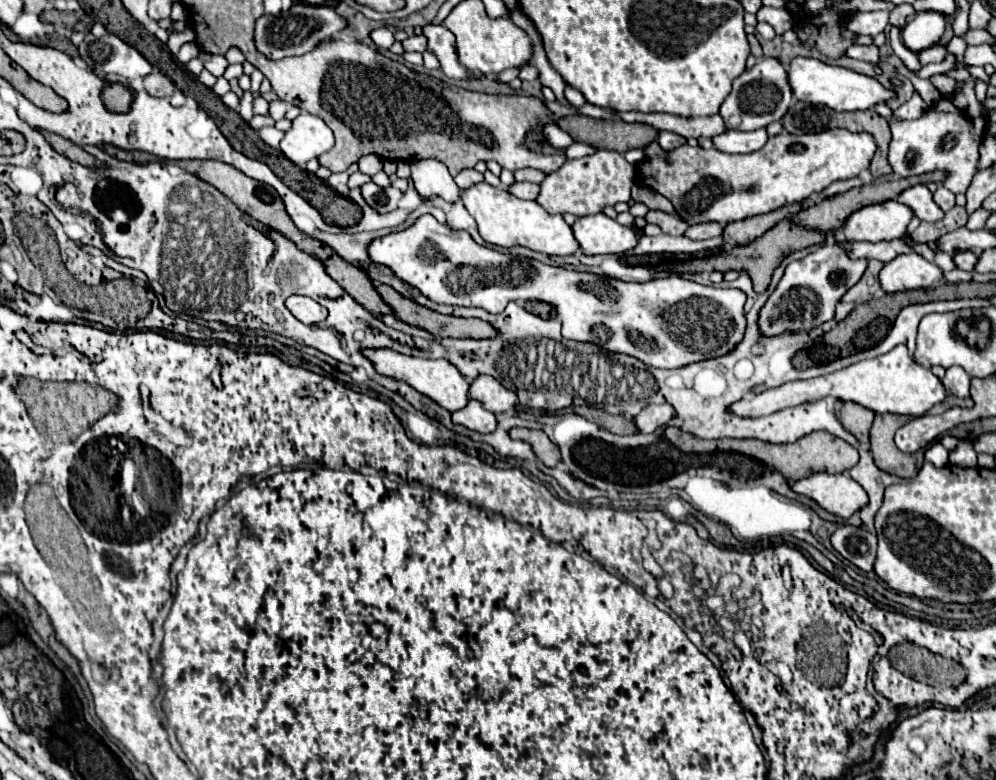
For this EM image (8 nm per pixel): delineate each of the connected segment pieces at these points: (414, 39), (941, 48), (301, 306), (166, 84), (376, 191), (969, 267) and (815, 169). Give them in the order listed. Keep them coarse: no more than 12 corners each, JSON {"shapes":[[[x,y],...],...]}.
{"shapes":[[[410,35],[402,41],[406,51],[424,53],[428,39]],[[932,45],[920,51],[924,65],[940,63],[946,57],[946,45]],[[310,297],[286,299],[290,313],[302,323],[320,323],[326,309]],[[154,69],[144,87],[154,97],[174,93],[174,83]],[[362,187],[362,195],[380,213],[398,207],[402,191],[396,187]],[[974,251],[956,253],[960,269],[973,271],[978,261]],[[780,133],[732,155],[654,141],[640,183],[684,235],[804,201],[870,167],[870,133]]]}

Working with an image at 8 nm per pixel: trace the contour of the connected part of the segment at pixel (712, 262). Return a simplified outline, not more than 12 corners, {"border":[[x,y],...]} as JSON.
{"border":[[784,219],[730,253],[682,263],[684,273],[746,271],[764,293],[774,269],[826,233]]}

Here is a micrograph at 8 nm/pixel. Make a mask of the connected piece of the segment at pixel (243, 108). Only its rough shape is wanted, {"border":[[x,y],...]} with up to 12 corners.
{"border":[[245,91],[240,100],[239,115],[248,123],[254,116],[254,97]]}

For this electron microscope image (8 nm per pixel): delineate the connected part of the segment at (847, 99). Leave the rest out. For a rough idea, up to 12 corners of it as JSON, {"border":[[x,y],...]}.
{"border":[[794,57],[796,99],[834,111],[870,109],[894,91],[818,59]]}

